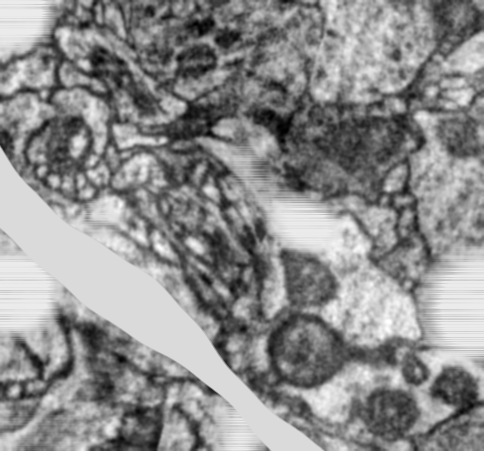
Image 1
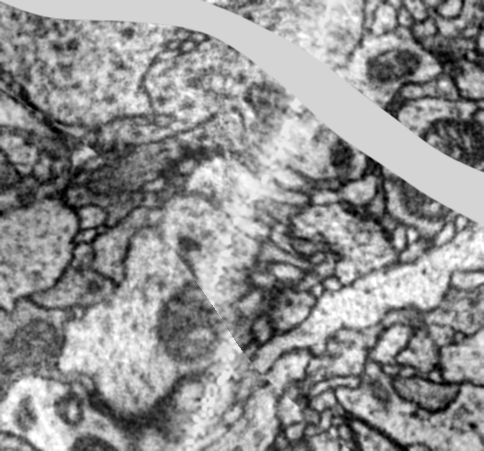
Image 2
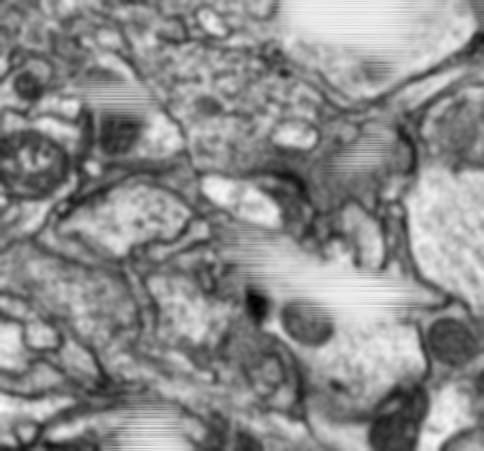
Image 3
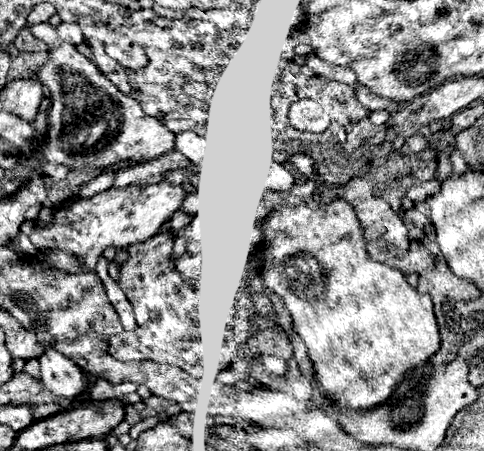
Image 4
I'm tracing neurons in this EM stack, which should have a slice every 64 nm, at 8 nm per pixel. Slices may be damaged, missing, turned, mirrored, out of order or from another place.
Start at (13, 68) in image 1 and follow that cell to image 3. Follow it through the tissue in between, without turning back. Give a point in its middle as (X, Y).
(21, 86)

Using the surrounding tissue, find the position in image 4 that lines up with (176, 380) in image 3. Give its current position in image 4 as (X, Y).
(167, 378)

